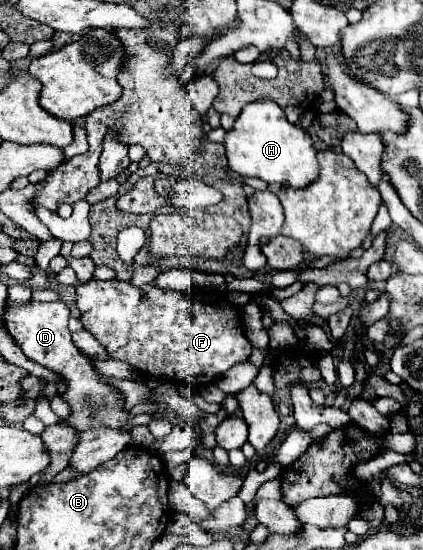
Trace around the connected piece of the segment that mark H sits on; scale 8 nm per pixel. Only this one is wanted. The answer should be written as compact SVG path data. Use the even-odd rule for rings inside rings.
M268 98L244 106L232 130L226 132L224 148L230 168L240 176L256 176L268 184L288 182L296 188L308 186L318 176L316 150L312 148L310 136L302 128L290 124L280 106Z

